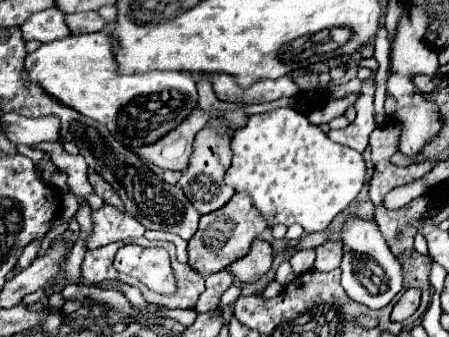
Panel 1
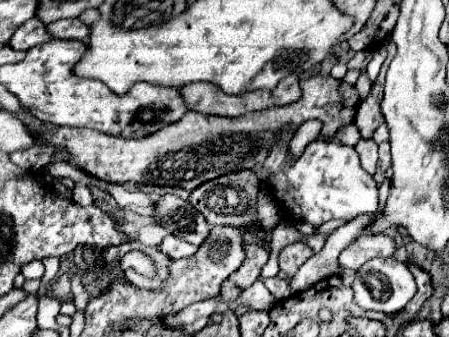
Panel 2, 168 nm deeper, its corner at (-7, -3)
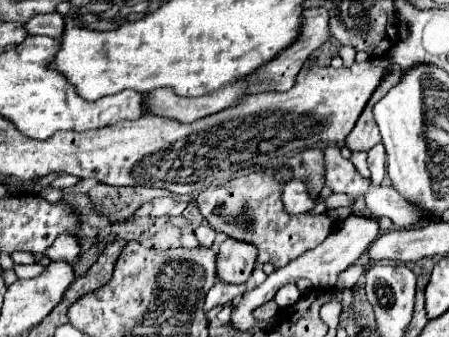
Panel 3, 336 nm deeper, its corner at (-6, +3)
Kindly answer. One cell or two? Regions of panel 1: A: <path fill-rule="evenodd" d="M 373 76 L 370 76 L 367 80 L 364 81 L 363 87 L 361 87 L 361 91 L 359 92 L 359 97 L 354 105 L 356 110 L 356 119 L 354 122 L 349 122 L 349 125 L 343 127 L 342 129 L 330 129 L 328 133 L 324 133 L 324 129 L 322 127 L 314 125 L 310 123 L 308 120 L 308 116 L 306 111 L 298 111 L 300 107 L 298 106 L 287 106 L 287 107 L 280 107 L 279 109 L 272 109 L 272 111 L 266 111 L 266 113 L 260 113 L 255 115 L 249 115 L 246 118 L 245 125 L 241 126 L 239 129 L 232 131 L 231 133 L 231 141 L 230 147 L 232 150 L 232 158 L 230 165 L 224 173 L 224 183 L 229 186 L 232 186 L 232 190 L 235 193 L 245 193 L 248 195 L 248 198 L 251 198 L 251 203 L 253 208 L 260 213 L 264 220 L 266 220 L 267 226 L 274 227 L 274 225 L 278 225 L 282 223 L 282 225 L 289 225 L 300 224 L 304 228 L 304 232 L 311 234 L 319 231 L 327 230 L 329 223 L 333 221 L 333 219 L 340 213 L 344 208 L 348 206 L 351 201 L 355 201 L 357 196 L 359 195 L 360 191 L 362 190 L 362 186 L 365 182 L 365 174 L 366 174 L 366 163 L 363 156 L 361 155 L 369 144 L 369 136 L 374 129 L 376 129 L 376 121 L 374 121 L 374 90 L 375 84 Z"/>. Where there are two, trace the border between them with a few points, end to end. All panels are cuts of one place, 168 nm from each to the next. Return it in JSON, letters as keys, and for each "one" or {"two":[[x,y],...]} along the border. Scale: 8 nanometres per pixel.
{"A":{"two":[[327,134],[334,141],[350,146],[360,154]]}}

